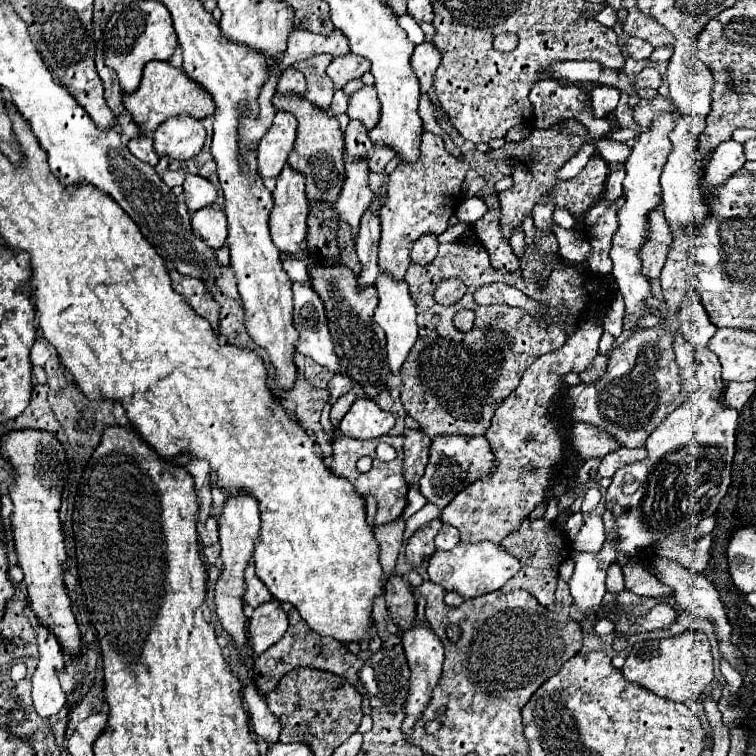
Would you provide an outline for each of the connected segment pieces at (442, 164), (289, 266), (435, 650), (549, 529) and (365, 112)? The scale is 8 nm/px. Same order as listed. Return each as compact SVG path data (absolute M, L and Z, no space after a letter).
M423 132L421 156L413 164L399 164L395 172L389 176L389 196L381 212L381 242L379 242L379 266L389 272L393 278L401 280L405 276L407 266L411 264L411 248L413 244L425 236L439 236L447 230L449 218L455 214L459 202L463 200L461 184L465 180L465 172L469 170L469 162L463 158L455 158L447 152L441 136L431 132Z
M281 256L281 260L283 260L283 270L289 274L291 280L297 280L297 282L311 286L305 260L291 260L291 256Z
M415 622L415 626L407 632L401 632L401 642L403 642L403 650L405 650L405 658L411 670L409 676L409 692L405 698L405 720L401 724L401 732L403 736L409 736L409 732L413 732L413 724L421 718L423 710L427 708L429 700L431 700L431 692L441 676L441 666L443 666L443 644L439 642L439 638L433 634L433 630L429 626L423 626L421 622Z
M525 518L525 522L521 522L521 528L517 528L517 532L511 532L501 542L501 548L505 548L511 556L515 556L521 562L521 570L507 584L501 586L501 592L523 588L529 590L529 594L533 594L541 606L553 606L559 566L563 560L567 560L569 552L573 550L569 544L571 542L565 540L565 536L561 536L561 532L555 528L553 522L547 522L545 518L537 518L537 520Z
M363 86L349 98L349 118L357 118L365 124L367 130L377 126L379 114L381 114L381 104L377 100L377 90L373 86Z

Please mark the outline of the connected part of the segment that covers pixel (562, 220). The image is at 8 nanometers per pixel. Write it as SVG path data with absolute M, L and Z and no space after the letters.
M557 208L555 210L555 222L567 230L573 230L575 228L575 218L565 210L565 208Z

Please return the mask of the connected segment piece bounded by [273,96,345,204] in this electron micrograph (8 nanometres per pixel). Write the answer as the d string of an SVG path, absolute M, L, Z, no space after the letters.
M273 96L273 106L275 110L291 112L299 122L295 146L289 152L287 162L291 168L305 174L307 198L311 202L317 200L317 202L333 204L339 198L341 186L345 180L345 166L343 166L345 146L343 146L343 132L339 130L337 118L331 116L329 112L321 112L321 108L317 108L315 104L309 104L309 100L305 100L303 96Z

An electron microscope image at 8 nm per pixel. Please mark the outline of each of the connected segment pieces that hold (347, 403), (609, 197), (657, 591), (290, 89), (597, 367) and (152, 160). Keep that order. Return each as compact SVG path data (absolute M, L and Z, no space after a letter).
M347 392L345 396L341 396L333 406L331 406L331 422L333 422L333 426L339 426L339 422L341 422L341 418L347 414L347 410L351 408L351 404L355 402L355 392Z
M619 170L619 172L611 172L611 174L609 174L607 190L605 190L605 196L603 196L609 204L613 204L617 198L621 198L621 196L623 196L623 188L621 188L623 176L625 176L625 172L623 172L623 170Z
M637 558L629 560L623 566L623 576L625 576L625 590L633 594L653 596L653 598L665 598L673 594L673 590L669 590L669 586L661 584L651 572L647 572L643 564L637 562Z
M287 68L281 72L277 82L277 92L281 94L303 94L305 92L305 76L295 68Z
M597 354L595 360L589 364L589 368L585 368L585 372L579 374L579 378L581 378L583 382L587 382L587 380L595 382L597 378L603 376L603 372L605 372L605 364L607 364L607 356L605 356L605 354Z
M143 134L143 136L131 138L129 144L127 144L127 148L129 148L129 152L131 152L135 158L139 158L139 160L145 162L145 164L155 166L155 164L159 162L159 156L157 156L157 152L155 152L155 148L153 148L151 136L145 136L145 134Z

